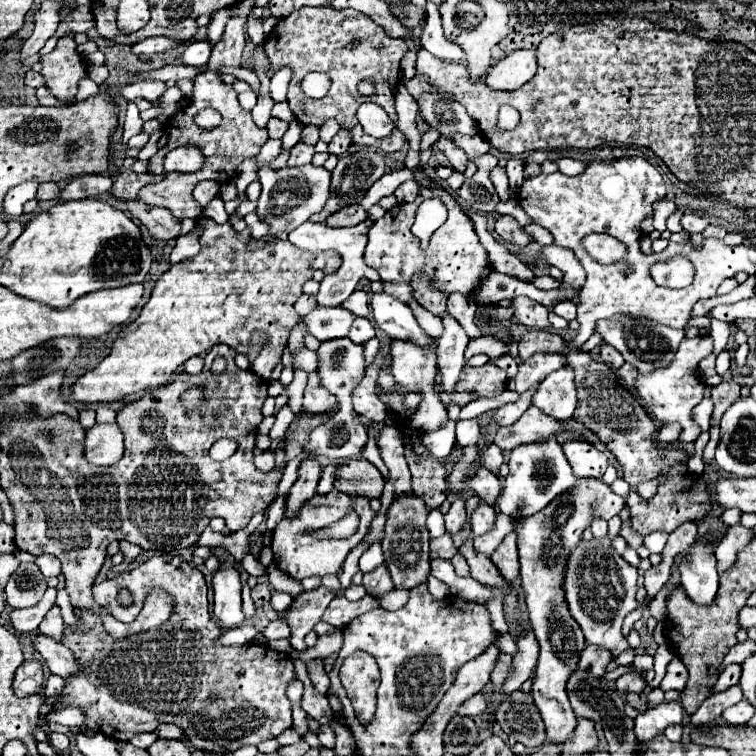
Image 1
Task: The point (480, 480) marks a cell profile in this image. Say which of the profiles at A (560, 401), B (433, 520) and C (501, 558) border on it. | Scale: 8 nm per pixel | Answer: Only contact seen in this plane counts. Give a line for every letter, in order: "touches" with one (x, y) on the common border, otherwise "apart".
A: apart
B: apart
C: apart

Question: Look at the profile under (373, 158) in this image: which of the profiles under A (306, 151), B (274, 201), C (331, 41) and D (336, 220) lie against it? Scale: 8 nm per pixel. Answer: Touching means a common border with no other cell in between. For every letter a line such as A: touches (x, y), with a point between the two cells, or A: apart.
A: apart
B: touches (327, 194)
C: touches (373, 147)
D: touches (342, 208)

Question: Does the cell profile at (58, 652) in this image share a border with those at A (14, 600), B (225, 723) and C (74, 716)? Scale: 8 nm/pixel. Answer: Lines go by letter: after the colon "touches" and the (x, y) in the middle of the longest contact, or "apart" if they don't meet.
A: apart
B: touches (78, 662)
C: apart

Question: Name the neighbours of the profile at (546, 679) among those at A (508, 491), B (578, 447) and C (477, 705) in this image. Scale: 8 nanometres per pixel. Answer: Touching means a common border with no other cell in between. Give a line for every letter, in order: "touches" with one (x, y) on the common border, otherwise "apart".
A: touches (549, 502)
B: touches (589, 477)
C: apart

